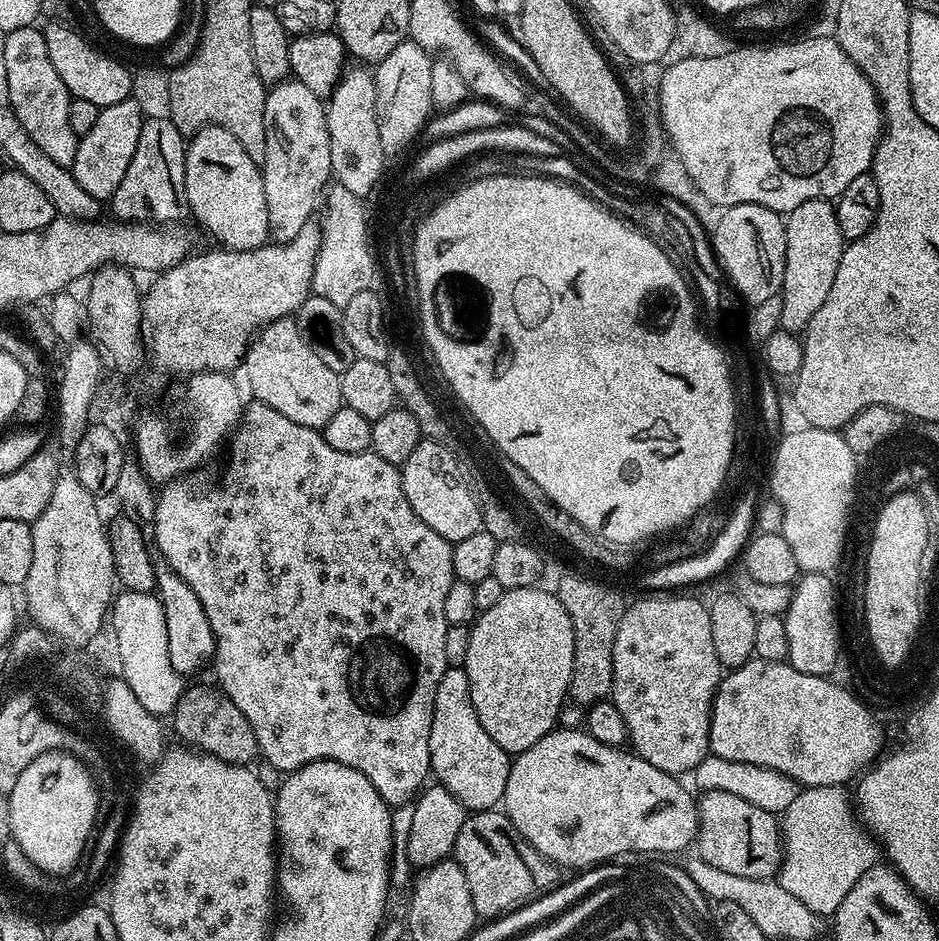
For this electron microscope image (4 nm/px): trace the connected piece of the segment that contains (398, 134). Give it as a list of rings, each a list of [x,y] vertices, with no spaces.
[[[405,40],[380,60],[373,69],[375,78],[375,114],[378,135],[385,157],[402,153],[425,129],[434,105],[430,98],[432,70],[431,55],[411,40]]]

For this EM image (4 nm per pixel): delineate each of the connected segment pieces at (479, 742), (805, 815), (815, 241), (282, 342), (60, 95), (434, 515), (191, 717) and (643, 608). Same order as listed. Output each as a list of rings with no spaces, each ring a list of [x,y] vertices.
[[[450,666],[442,674],[442,682],[438,682],[438,690],[434,694],[434,714],[430,722],[430,754],[432,755],[431,775],[444,785],[466,810],[486,812],[495,809],[504,799],[506,778],[512,765],[510,754],[482,730],[482,722],[478,722],[478,714],[474,710],[474,702],[470,698],[470,682],[463,667]]]
[[[838,784],[805,787],[797,791],[794,802],[790,802],[790,806],[782,813],[782,859],[778,869],[778,883],[813,914],[828,918],[836,912],[857,878],[874,867],[878,860],[876,855],[881,855],[881,852],[881,845],[858,819],[847,787]]]
[[[827,200],[802,202],[802,206],[787,213],[784,229],[786,230],[786,266],[784,267],[784,286],[779,295],[780,301],[784,303],[780,327],[788,332],[799,333],[807,329],[814,310],[818,310],[822,302],[826,300],[826,294],[830,294],[830,286],[834,286],[834,274],[838,274],[838,262],[844,253],[846,241],[838,226],[835,207]]]
[[[292,318],[275,320],[268,327],[259,329],[258,335],[248,345],[248,355],[242,361],[242,372],[248,375],[248,384],[256,395],[253,397],[259,403],[278,410],[278,414],[286,414],[286,418],[290,418],[290,422],[298,422],[298,426],[322,430],[344,404],[340,373],[330,370],[330,366],[326,366],[326,362],[322,362],[322,358],[314,354],[310,342],[306,342]]]
[[[39,27],[19,28],[6,35],[6,83],[10,86],[10,106],[14,108],[14,114],[18,122],[30,134],[30,138],[38,144],[38,150],[50,158],[50,162],[56,162],[58,166],[71,169],[74,162],[74,154],[78,150],[80,141],[70,130],[70,106],[73,97],[70,95],[66,82],[54,70],[54,62],[50,62],[50,54],[46,51],[46,38]]]
[[[421,439],[414,454],[410,454],[410,458],[406,458],[402,465],[400,477],[406,490],[406,498],[410,506],[414,506],[414,514],[418,514],[418,518],[422,518],[422,522],[426,522],[430,530],[442,534],[442,538],[450,542],[470,538],[470,534],[481,531],[478,507],[467,490],[455,458],[446,446]]]
[[[194,686],[187,687],[180,696],[176,708],[172,713],[174,728],[183,739],[183,743],[197,748],[199,751],[208,752],[228,763],[248,764],[259,753],[257,739],[254,738],[253,728],[247,722],[234,702],[219,687]]]
[[[648,594],[645,600],[636,600],[627,605],[618,622],[618,630],[614,634],[614,646],[612,647],[612,690],[610,699],[612,705],[622,716],[624,730],[627,739],[632,740],[631,747],[635,755],[640,756],[650,766],[658,766],[658,770],[668,772],[674,777],[683,777],[683,772],[695,773],[696,767],[708,757],[710,749],[710,722],[712,721],[712,701],[716,698],[716,690],[720,686],[722,679],[722,666],[718,662],[718,654],[714,654],[714,640],[710,638],[710,614],[709,605],[703,604],[700,600],[695,600],[692,596],[682,596],[686,594]]]

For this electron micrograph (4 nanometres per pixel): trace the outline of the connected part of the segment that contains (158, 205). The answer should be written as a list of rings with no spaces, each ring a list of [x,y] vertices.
[[[167,115],[145,119],[142,134],[138,134],[134,158],[130,158],[130,166],[126,166],[126,174],[111,198],[111,215],[120,222],[176,222],[172,220],[187,217],[190,209],[184,189],[185,147],[185,133],[180,132]]]

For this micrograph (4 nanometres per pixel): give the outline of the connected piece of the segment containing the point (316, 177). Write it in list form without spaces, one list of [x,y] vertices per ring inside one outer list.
[[[294,78],[271,85],[264,97],[266,150],[262,171],[268,230],[277,245],[283,246],[298,238],[298,230],[313,219],[312,211],[318,208],[322,193],[333,179],[325,107],[325,101],[319,100],[307,86],[302,86],[302,82]]]

